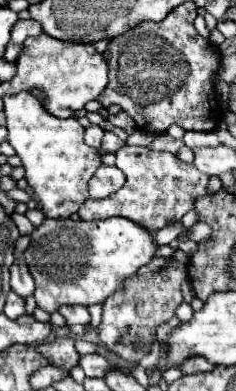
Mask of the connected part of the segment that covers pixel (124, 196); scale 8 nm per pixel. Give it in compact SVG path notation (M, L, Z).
M124 145L116 151L116 167L126 175L124 187L106 199L86 199L78 211L82 221L108 219L118 213L120 217L128 217L138 221L138 225L146 225L148 229L158 231L168 221L180 221L186 211L194 209L194 201L196 197L204 195L204 189L206 195L210 195L210 177L200 173L194 163L180 161L174 153Z

